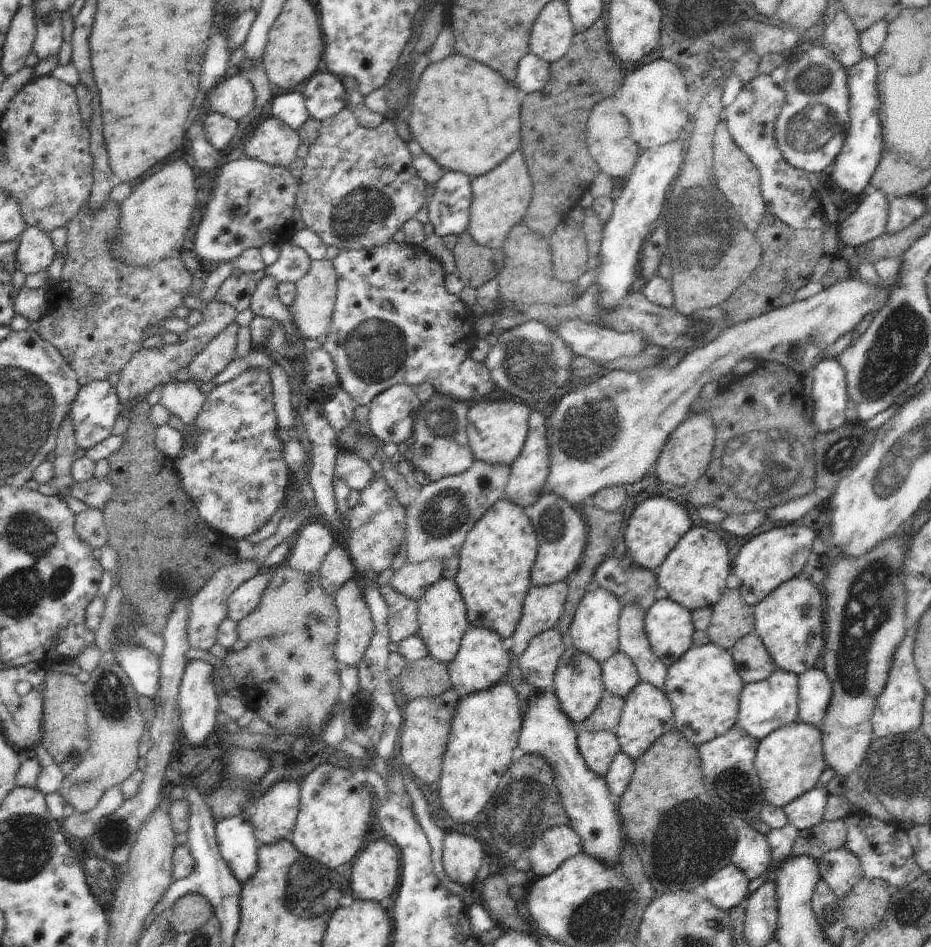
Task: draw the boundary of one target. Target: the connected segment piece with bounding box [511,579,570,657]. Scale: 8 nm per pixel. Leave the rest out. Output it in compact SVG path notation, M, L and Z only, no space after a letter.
M564 579L548 586L530 587L525 596L523 604L522 614L515 631L512 633L512 640L514 644L512 646L512 652L516 656L526 650L528 643L539 634L542 634L545 630L551 629L556 626L559 618L563 613L563 606L567 599L567 594L570 592L569 579Z

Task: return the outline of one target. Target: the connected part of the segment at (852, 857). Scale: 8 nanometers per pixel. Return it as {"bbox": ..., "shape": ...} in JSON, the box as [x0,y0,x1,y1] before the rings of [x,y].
{"bbox":[818,849,863,902],"shape":[[[848,849],[830,851],[818,863],[821,878],[830,885],[838,902],[842,902],[863,877],[858,857]]]}

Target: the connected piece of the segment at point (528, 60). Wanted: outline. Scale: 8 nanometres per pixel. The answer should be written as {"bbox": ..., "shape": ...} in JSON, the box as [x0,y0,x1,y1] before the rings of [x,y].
{"bbox":[515,52,551,95],"shape":[[[528,52],[518,63],[515,84],[522,95],[529,95],[541,91],[548,84],[550,75],[551,64]]]}

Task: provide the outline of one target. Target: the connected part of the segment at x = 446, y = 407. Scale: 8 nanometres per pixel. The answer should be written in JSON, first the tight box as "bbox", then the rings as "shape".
{"bbox":[409,392,475,483],"shape":[[[435,392],[418,410],[413,424],[413,456],[409,462],[416,471],[424,473],[430,483],[448,475],[459,475],[475,461],[467,435],[467,414],[470,407],[470,403]]]}

